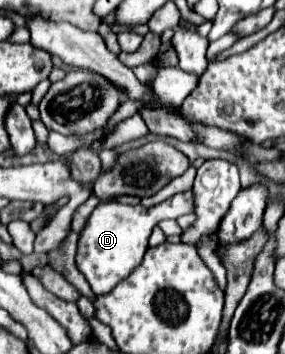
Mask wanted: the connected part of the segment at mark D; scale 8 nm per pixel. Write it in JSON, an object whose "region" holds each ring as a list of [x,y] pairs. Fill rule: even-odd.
{"region":[[[190,190],[176,194],[152,208],[144,208],[142,204],[138,206],[124,206],[112,200],[102,200],[102,204],[92,212],[88,218],[80,242],[78,242],[78,254],[76,254],[76,264],[78,270],[86,276],[88,284],[92,284],[94,294],[106,294],[110,292],[134,266],[138,266],[144,258],[144,252],[148,248],[148,236],[152,228],[166,218],[178,218],[184,214],[190,214],[194,204],[190,198]]]}

